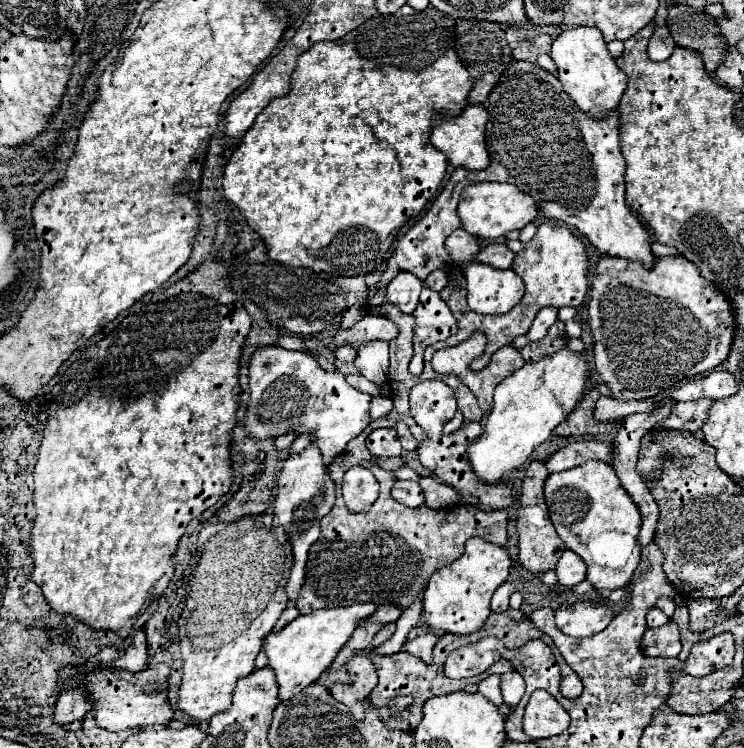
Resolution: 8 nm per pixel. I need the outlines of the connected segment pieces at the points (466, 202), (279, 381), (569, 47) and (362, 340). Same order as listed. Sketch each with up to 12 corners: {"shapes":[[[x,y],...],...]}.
{"shapes":[[[508,183],[470,185],[458,217],[474,237],[498,239],[538,213]],[[256,347],[244,431],[310,435],[330,465],[370,395],[304,351]],[[596,27],[552,41],[558,79],[592,117],[620,103],[626,75]],[[366,315],[350,329],[338,329],[334,345],[354,349],[398,335],[386,317]]]}

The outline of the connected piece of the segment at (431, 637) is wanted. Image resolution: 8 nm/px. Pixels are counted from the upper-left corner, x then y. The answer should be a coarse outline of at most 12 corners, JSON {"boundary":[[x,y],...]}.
{"boundary":[[424,633],[406,641],[402,649],[432,661],[438,635]]}

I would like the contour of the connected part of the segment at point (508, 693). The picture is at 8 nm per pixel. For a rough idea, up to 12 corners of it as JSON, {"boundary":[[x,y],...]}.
{"boundary":[[516,671],[502,675],[504,703],[516,707],[524,695],[524,679]]}

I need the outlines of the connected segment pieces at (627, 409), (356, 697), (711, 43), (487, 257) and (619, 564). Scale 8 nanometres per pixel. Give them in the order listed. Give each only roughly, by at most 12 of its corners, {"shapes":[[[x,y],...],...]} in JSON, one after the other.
{"shapes":[[[600,397],[596,419],[622,419],[632,413],[652,413],[654,399],[624,401]],[[370,659],[348,663],[348,683],[330,691],[362,719],[360,701],[370,695],[378,675]],[[674,5],[668,29],[678,47],[702,53],[708,71],[722,63],[726,45],[714,17]],[[504,243],[480,249],[474,261],[496,269],[510,269],[516,253]],[[610,463],[552,473],[558,537],[596,591],[632,581],[640,511]]]}

